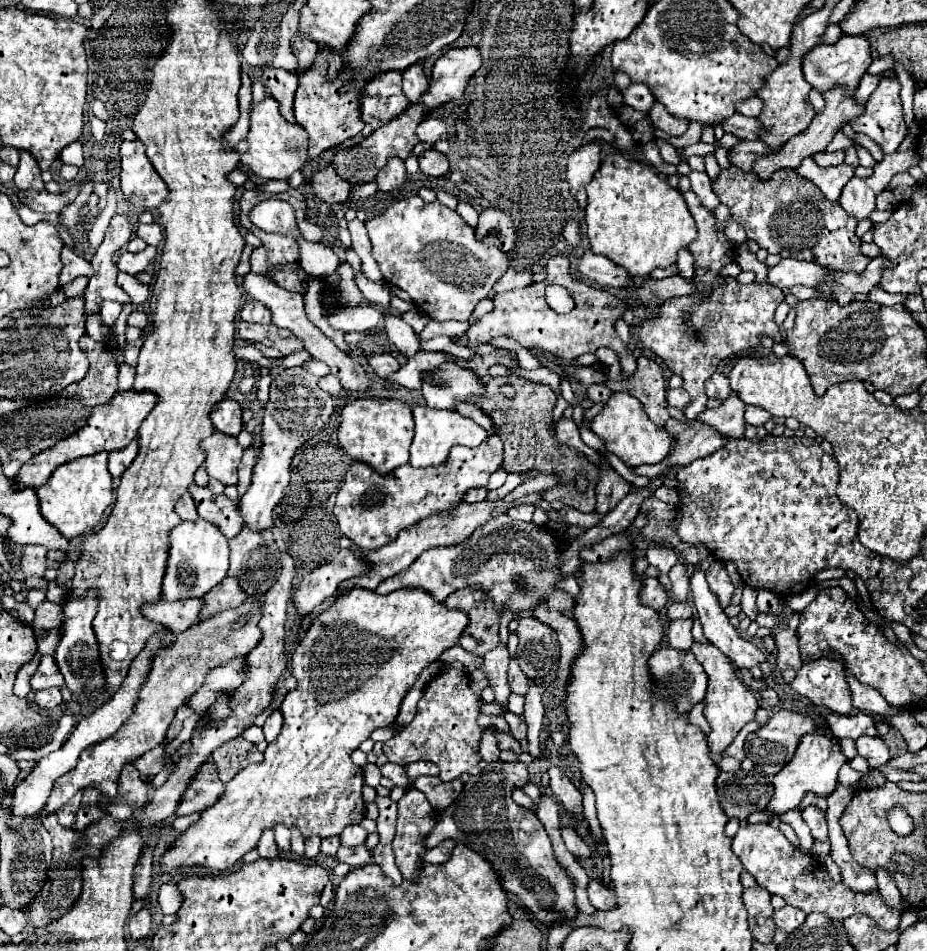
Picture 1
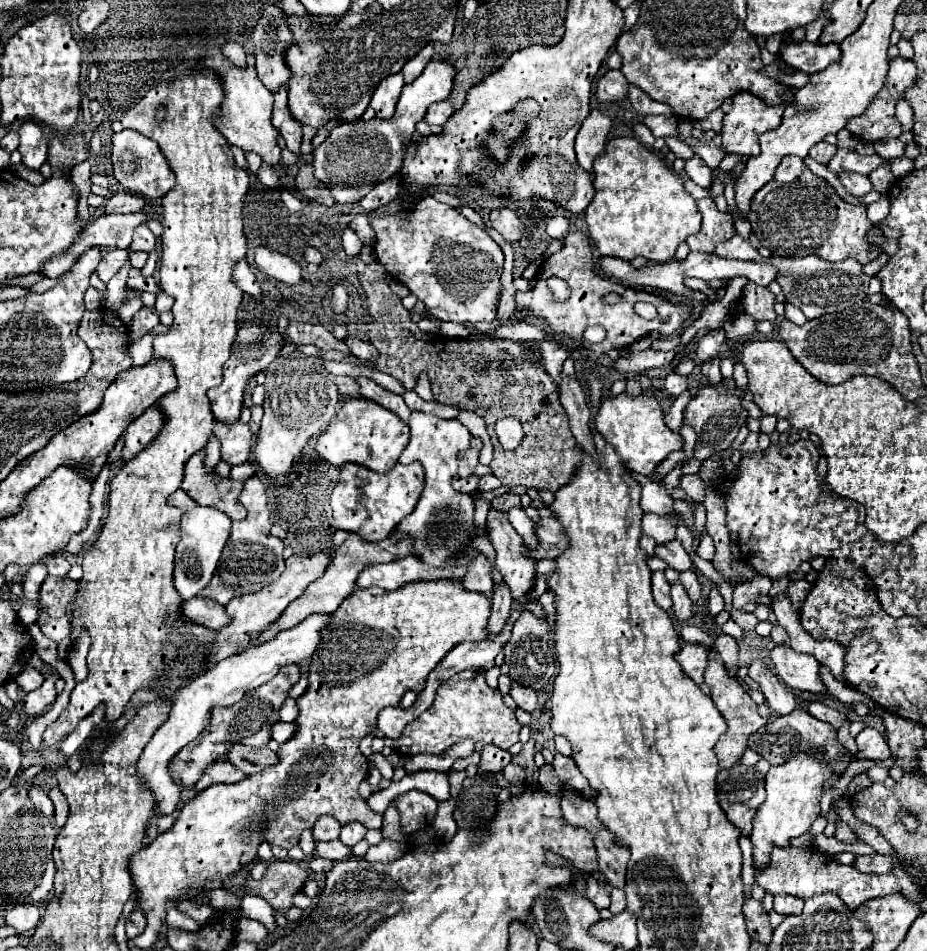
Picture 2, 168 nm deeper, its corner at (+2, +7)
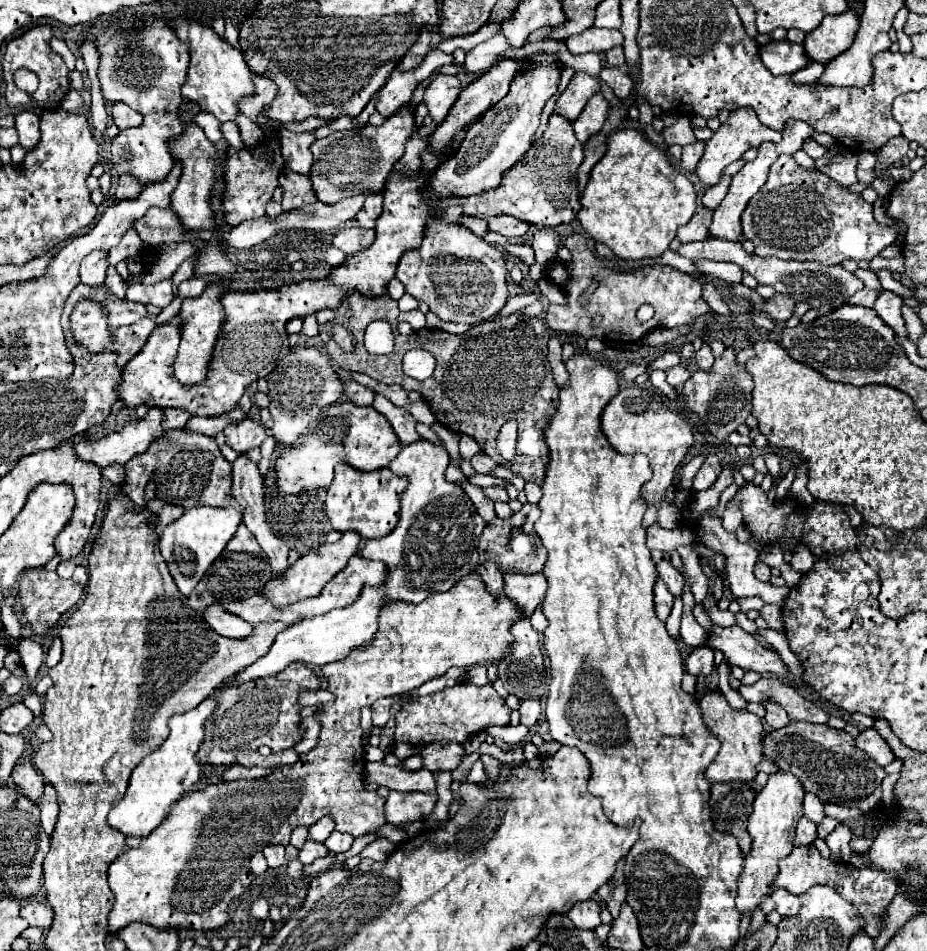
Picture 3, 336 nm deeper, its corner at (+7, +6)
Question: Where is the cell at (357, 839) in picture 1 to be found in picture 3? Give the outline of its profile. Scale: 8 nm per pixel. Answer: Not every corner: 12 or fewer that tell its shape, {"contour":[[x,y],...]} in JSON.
{"contour":[[332,831],[324,841],[328,851],[344,853],[352,847],[354,837]]}

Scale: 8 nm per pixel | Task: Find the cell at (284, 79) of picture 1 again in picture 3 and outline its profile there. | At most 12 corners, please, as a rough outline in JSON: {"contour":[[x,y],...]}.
{"contour":[[278,129],[286,167],[310,173],[312,133]]}

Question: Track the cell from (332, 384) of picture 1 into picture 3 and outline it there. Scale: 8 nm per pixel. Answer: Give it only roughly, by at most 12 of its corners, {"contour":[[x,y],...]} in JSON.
{"contour":[[354,381],[344,383],[344,395],[352,403],[370,405],[374,391]]}

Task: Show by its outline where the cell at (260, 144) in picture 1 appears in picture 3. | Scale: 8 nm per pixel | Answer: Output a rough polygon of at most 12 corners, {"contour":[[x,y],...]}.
{"contour":[[178,21],[190,67],[184,99],[220,123],[254,95],[244,55],[212,29]]}

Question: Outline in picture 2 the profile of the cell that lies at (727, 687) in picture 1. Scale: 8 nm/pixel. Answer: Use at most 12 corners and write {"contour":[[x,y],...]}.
{"contour":[[709,662],[705,684],[727,722],[715,744],[721,768],[747,750],[767,724],[757,704],[721,662]]}

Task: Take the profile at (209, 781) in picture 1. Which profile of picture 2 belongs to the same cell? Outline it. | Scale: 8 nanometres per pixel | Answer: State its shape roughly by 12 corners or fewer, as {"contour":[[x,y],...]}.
{"contour":[[213,762],[195,784],[201,792],[213,784],[247,778],[231,762]]}

